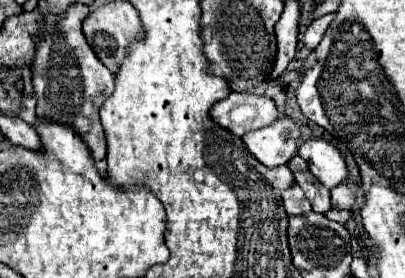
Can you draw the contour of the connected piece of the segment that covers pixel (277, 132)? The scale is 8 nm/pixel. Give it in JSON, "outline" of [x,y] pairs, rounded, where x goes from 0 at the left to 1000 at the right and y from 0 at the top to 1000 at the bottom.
{"outline":[[[694,424],[669,453],[610,475],[595,504],[644,590],[659,604],[684,604],[709,590],[714,568],[733,554],[738,489],[738,453],[719,424]]]}

